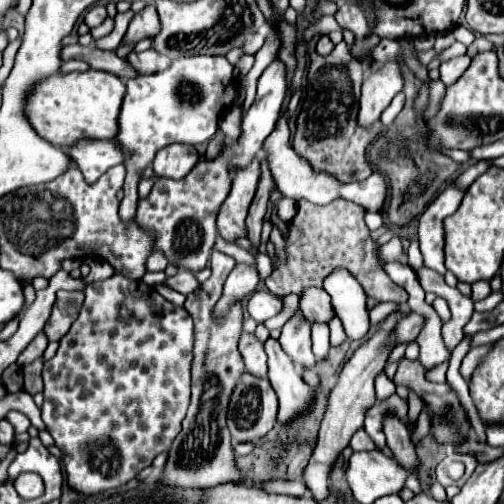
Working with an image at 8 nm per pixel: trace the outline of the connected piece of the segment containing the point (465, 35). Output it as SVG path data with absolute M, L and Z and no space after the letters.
M456 26L454 30L452 30L452 34L454 34L454 38L458 40L458 42L462 42L462 44L472 44L472 40L474 40L474 32L470 30L470 28L466 28L466 26Z

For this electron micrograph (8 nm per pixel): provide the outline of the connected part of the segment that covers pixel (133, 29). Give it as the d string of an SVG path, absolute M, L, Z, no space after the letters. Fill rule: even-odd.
M148 4L144 10L140 10L140 12L134 14L124 40L138 42L138 40L142 40L146 36L156 36L158 32L160 32L160 20L158 20L156 6Z

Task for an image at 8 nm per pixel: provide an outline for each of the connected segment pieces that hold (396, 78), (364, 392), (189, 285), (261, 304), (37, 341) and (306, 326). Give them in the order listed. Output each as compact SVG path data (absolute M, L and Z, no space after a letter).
M386 62L378 68L378 72L374 72L374 76L368 76L362 84L358 126L370 128L380 118L390 100L402 90L402 84L400 64L396 62Z
M378 330L374 332L356 352L354 356L344 364L338 384L332 388L330 398L328 398L328 408L318 432L318 442L314 448L314 454L306 466L304 472L304 484L308 490L314 494L314 500L324 500L328 496L328 472L338 454L348 446L352 434L364 424L364 414L366 410L376 402L374 398L374 378L376 374L384 368L384 362L390 354L388 350L388 330Z
M178 272L176 276L166 278L164 284L170 286L170 288L174 288L176 292L180 292L180 294L184 294L184 296L196 292L196 290L202 286L194 276L190 276L190 272Z
M254 292L248 300L248 314L256 322L264 322L270 316L276 316L282 308L282 298L270 292Z
M38 334L32 342L30 342L30 346L20 354L20 358L18 358L18 366L24 366L24 364L28 364L28 362L32 362L34 358L38 358L38 356L42 356L42 352L46 350L46 346L48 346L48 340L46 340L46 336L42 336L42 334Z
M294 316L282 326L280 344L284 352L294 360L298 368L308 368L314 364L312 354L312 338L310 338L312 322L306 320L306 316Z

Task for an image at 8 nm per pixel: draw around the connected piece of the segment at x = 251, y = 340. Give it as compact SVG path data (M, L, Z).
M240 334L240 354L244 358L246 370L254 376L266 376L266 352L264 342L260 342L254 334Z

